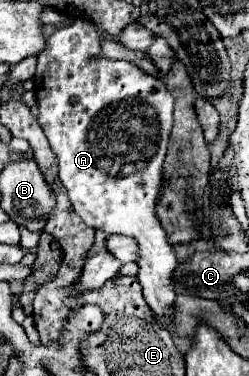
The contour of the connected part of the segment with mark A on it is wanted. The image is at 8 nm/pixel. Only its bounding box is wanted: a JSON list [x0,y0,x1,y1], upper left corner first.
[35,19,179,317]

